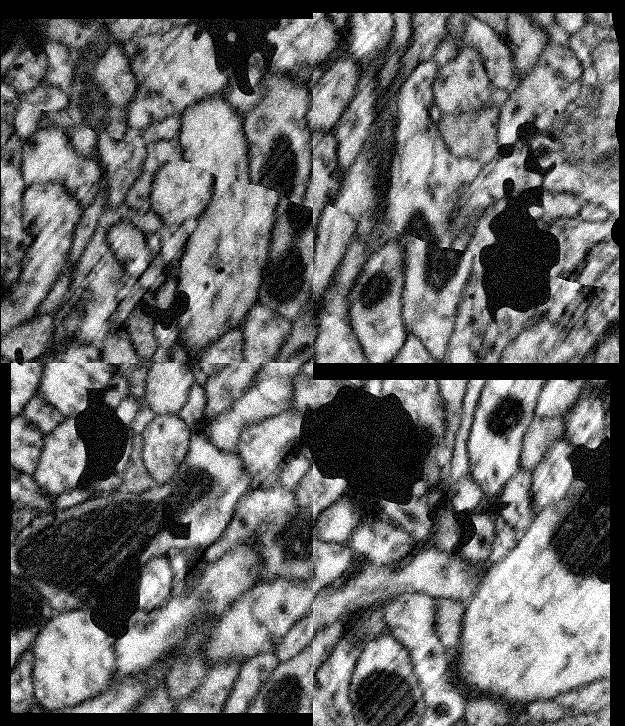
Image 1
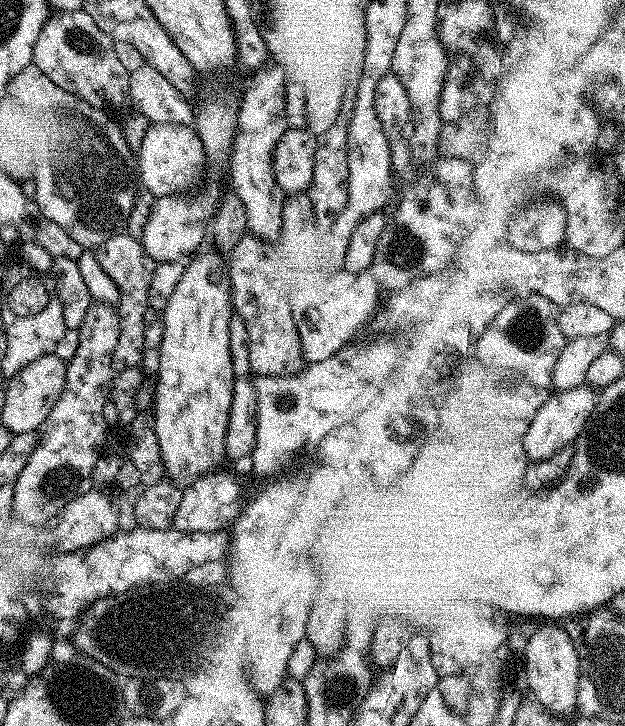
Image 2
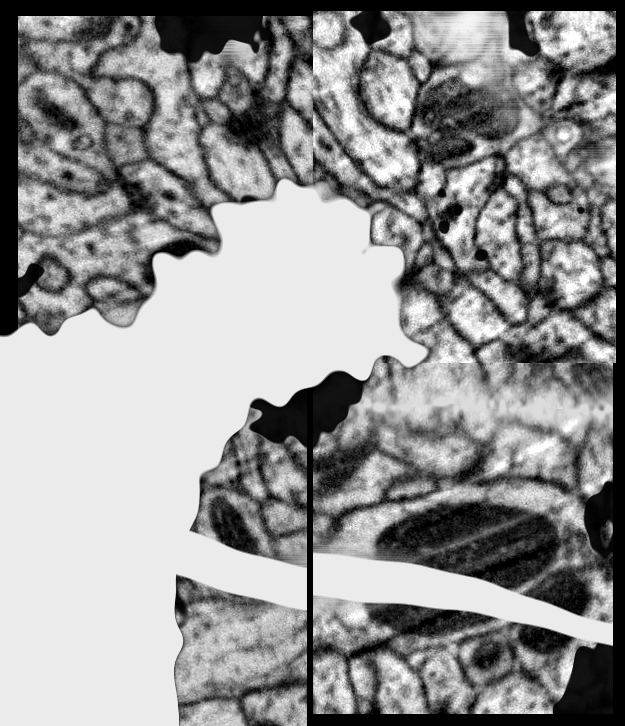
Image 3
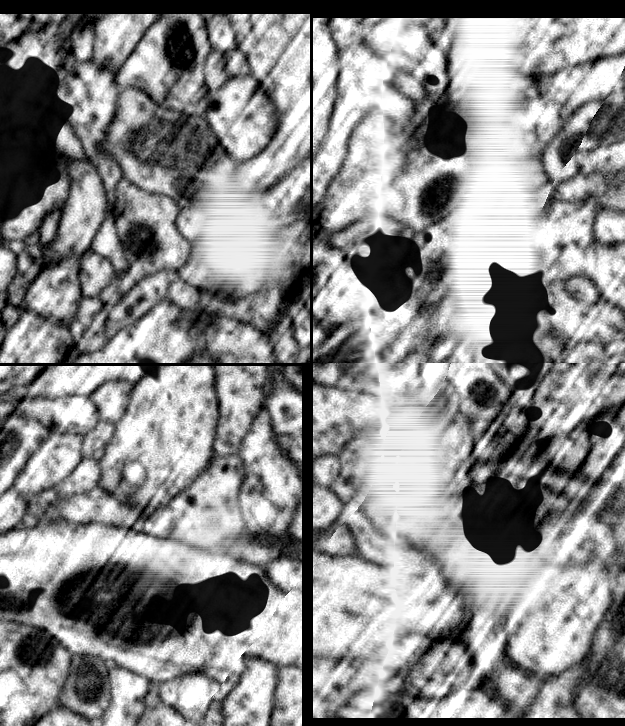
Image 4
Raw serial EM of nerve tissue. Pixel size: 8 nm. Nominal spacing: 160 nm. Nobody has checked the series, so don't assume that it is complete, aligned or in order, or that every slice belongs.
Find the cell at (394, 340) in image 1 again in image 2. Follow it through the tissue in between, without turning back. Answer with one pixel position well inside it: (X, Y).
(363, 247)

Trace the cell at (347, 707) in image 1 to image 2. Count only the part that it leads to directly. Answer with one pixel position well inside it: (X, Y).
(403, 675)

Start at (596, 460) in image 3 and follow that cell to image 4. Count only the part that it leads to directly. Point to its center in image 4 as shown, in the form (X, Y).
(7, 512)

